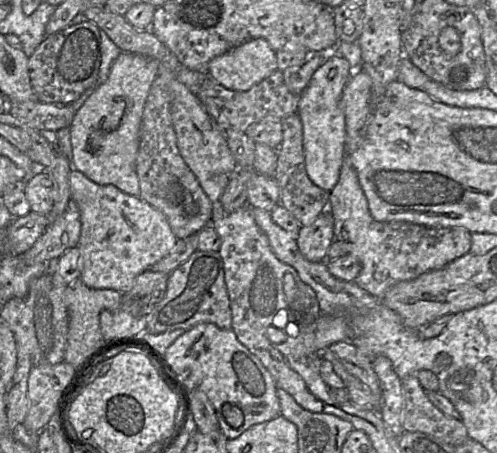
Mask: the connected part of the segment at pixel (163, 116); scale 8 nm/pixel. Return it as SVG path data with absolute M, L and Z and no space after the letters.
M161 63L144 106L136 173L140 186L139 197L166 216L173 234L182 240L210 224L212 203L184 162L177 146L170 112L173 100L170 81L174 77L174 73Z

